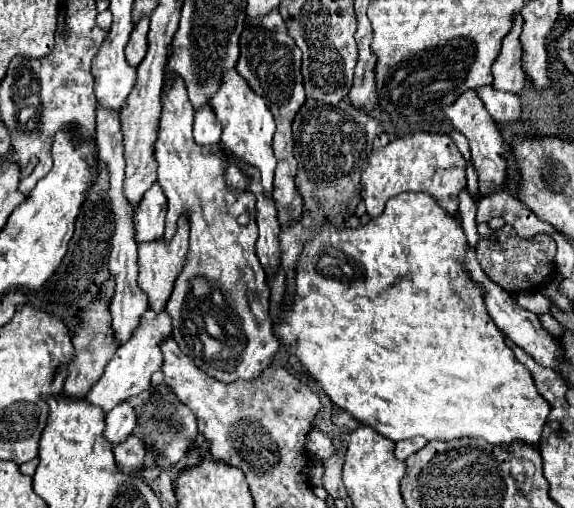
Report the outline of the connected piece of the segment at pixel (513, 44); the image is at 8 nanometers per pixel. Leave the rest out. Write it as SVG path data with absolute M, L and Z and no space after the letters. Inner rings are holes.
M515 16L515 24L511 32L505 36L501 52L493 64L493 88L519 94L519 90L525 86L525 72L521 68L521 44L519 44L519 32L521 32L521 16Z

